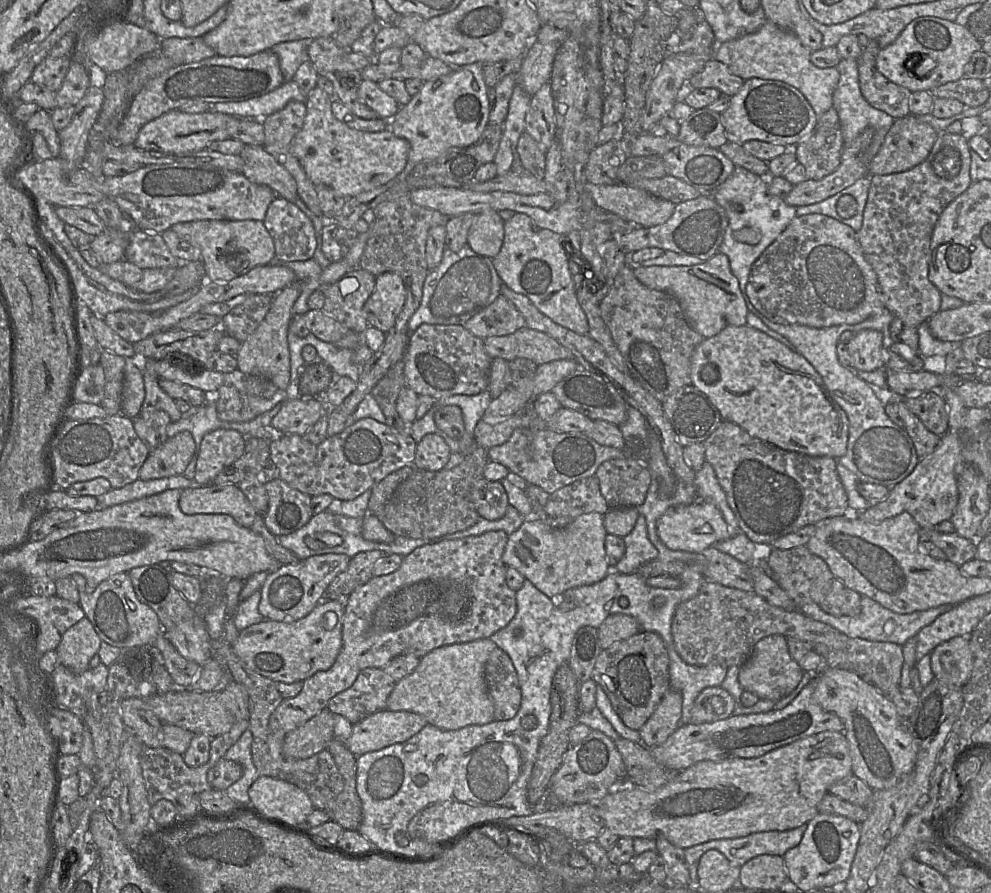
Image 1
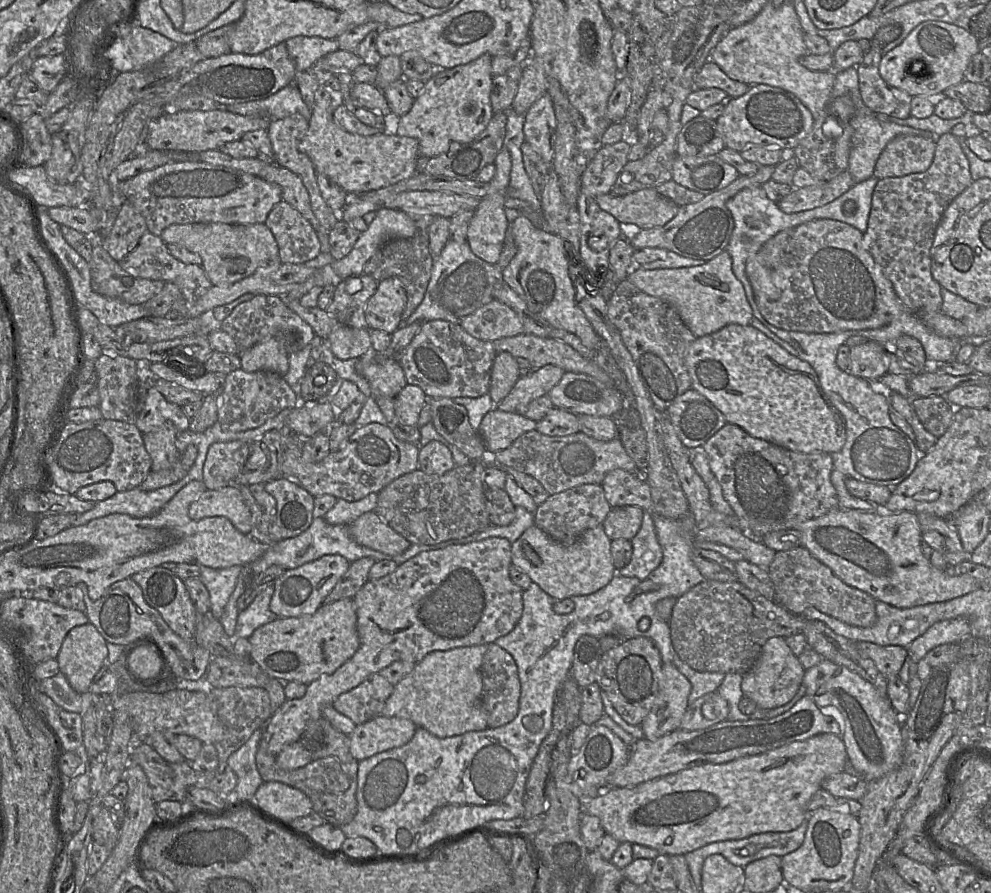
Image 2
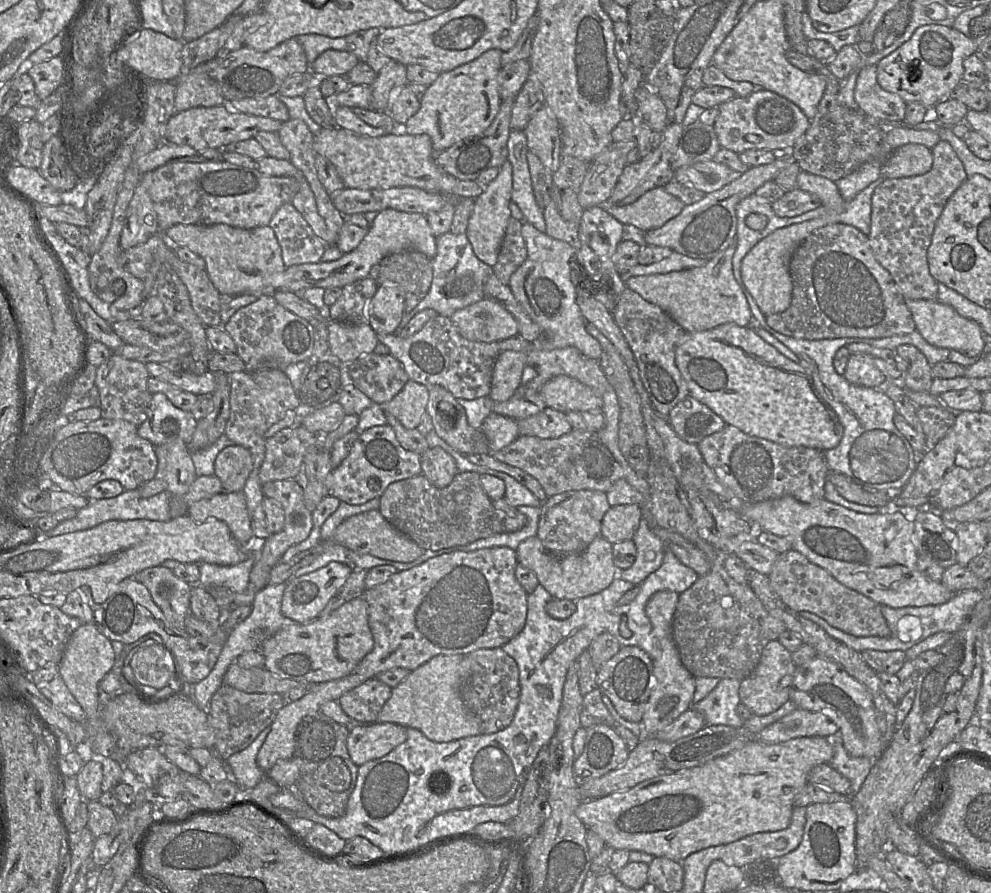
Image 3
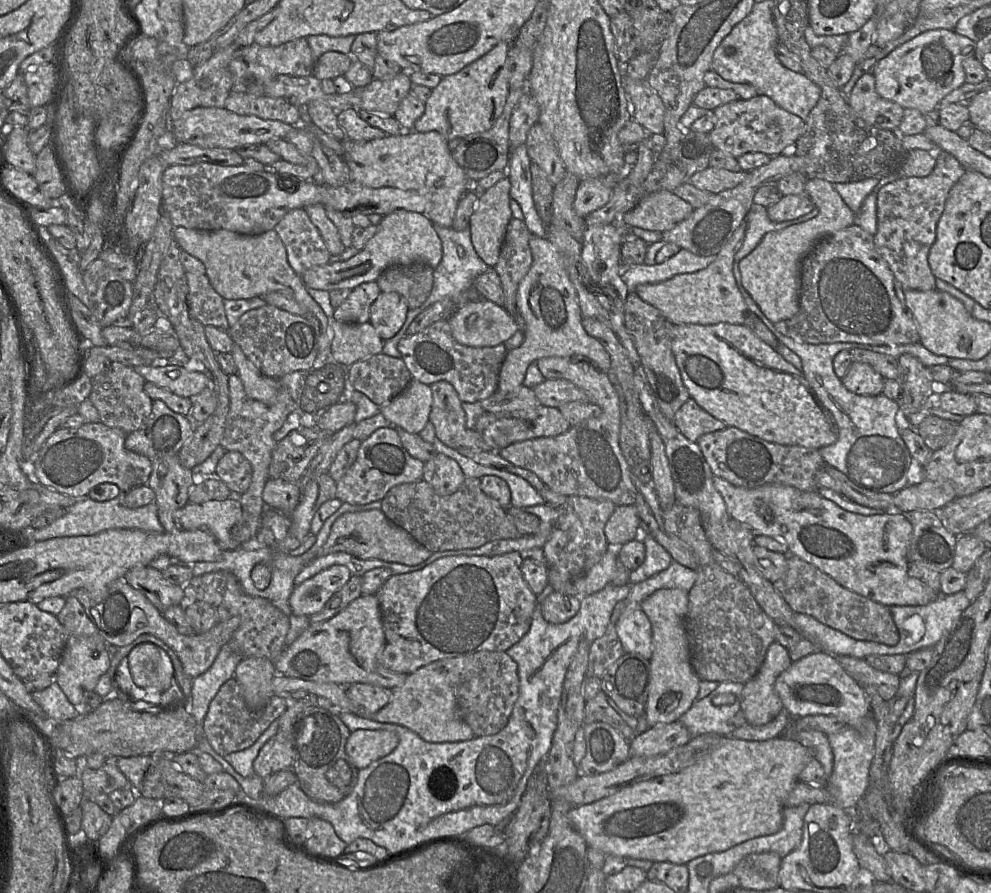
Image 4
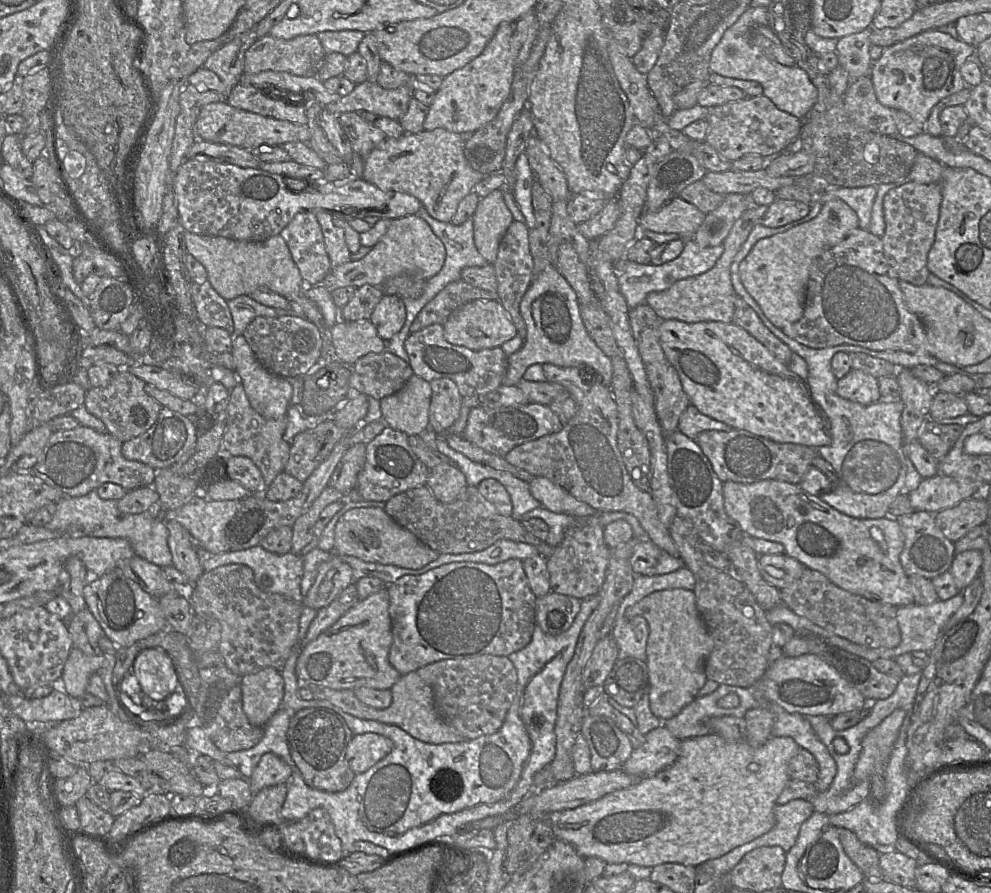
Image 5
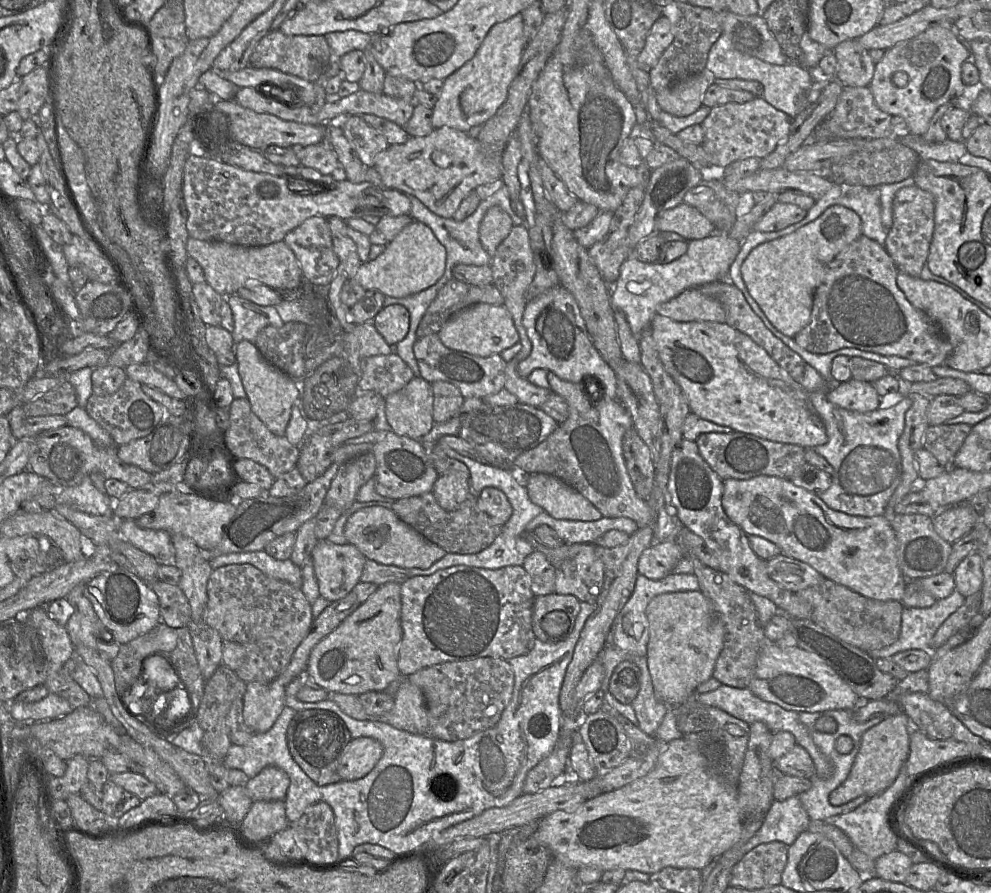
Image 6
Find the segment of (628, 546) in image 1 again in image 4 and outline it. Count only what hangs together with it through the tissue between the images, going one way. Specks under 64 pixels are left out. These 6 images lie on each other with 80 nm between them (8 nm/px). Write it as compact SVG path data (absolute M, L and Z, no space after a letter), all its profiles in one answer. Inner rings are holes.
M650 534L639 535L635 540L645 545L645 560L641 566L629 574L630 584L640 583L666 570L673 559L667 550L662 547Z

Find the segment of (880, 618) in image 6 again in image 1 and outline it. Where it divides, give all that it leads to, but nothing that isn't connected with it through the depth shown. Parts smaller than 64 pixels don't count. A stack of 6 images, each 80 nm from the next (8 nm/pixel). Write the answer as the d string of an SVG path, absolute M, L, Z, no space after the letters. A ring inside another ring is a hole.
M806 545L786 550L770 548L767 554L767 564L771 577L798 608L815 603L824 612L836 617L853 617L860 614L862 595L847 588L833 575L826 562L813 554Z

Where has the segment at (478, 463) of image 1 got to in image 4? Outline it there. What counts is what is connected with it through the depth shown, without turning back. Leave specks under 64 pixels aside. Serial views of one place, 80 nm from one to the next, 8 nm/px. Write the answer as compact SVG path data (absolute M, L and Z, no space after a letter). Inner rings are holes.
M465 478L460 488L448 496L437 494L424 479L402 483L387 492L381 510L431 552L474 549L494 540L522 537L506 510L482 491L480 482L478 478Z

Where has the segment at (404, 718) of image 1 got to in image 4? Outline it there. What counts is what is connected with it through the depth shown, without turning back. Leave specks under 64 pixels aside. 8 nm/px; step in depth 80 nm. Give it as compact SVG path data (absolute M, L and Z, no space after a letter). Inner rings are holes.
M358 729L351 732L345 750L353 764L363 769L391 753L398 743L399 737L393 731Z

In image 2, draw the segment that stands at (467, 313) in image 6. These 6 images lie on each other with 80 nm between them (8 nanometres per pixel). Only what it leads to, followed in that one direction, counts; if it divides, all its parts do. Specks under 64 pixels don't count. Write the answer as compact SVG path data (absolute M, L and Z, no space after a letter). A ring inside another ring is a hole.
M497 299L465 316L459 324L471 336L485 341L513 337L524 332L517 313Z

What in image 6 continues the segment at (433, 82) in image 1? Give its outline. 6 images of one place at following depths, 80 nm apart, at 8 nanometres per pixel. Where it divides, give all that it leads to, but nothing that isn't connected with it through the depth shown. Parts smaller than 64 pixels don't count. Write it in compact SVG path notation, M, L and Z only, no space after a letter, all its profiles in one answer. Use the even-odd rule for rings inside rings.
M521 14L495 24L486 35L474 57L443 80L443 88L432 108L434 129L447 126L462 132L483 125L505 102L522 55L527 46Z

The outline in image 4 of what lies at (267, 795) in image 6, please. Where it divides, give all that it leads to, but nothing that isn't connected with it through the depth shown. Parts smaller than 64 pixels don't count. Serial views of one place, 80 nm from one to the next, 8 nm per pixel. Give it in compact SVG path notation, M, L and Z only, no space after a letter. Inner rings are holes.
M309 695L286 708L278 718L277 733L260 749L253 762L254 773L266 778L277 771L292 768L294 762L293 727L297 717L315 705L315 696Z

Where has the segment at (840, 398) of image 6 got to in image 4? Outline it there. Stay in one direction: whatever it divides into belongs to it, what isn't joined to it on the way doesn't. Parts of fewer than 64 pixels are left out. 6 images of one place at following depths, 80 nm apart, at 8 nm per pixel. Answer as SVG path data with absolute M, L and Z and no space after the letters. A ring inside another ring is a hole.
M853 361L842 383L855 394L877 396L883 392L885 379L869 364Z

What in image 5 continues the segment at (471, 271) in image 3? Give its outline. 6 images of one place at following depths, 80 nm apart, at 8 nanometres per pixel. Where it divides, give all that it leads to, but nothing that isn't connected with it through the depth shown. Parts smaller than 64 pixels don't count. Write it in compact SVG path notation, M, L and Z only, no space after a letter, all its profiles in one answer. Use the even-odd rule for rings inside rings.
M421 207L416 213L417 216L425 220L433 233L442 241L446 250L445 262L438 274L427 280L423 294L417 299L401 298L406 307L406 321L403 327L410 326L422 308L431 301L446 285L461 279L461 272L466 267L486 266L487 260L479 253L474 243L473 219L470 217L461 225L453 225L451 222L441 222L431 217L425 207Z

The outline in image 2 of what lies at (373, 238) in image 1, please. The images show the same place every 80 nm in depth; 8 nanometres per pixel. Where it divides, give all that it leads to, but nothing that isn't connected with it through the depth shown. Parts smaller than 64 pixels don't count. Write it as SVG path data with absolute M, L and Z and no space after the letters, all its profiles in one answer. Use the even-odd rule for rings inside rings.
M411 215L416 225L416 233L411 238L393 239L381 246L378 251L366 262L363 274L372 277L377 282L387 278L397 278L403 284L407 303L401 315L401 322L405 321L422 302L427 289L431 270L434 263L429 249L429 227L437 215Z

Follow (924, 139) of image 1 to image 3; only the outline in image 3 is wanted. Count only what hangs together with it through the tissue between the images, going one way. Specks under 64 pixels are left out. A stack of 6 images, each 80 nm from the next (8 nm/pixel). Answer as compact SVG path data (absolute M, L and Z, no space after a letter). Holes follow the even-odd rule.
M905 144L895 149L881 167L886 179L918 176L927 173L933 165L932 150L922 144Z

